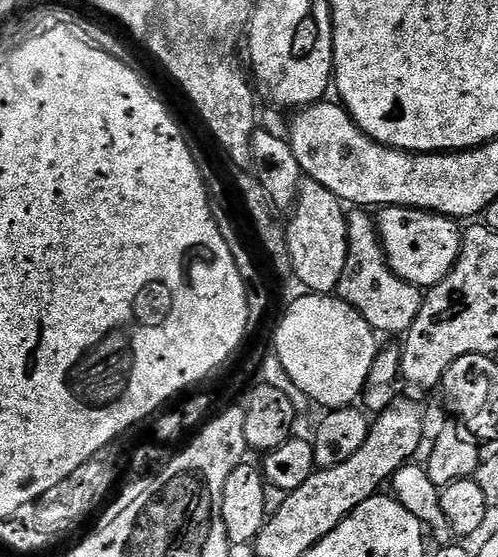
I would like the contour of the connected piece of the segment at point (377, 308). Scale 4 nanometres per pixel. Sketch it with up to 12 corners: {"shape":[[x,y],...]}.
{"shape":[[370,211],[348,215],[339,299],[402,337],[424,293],[389,266]]}

